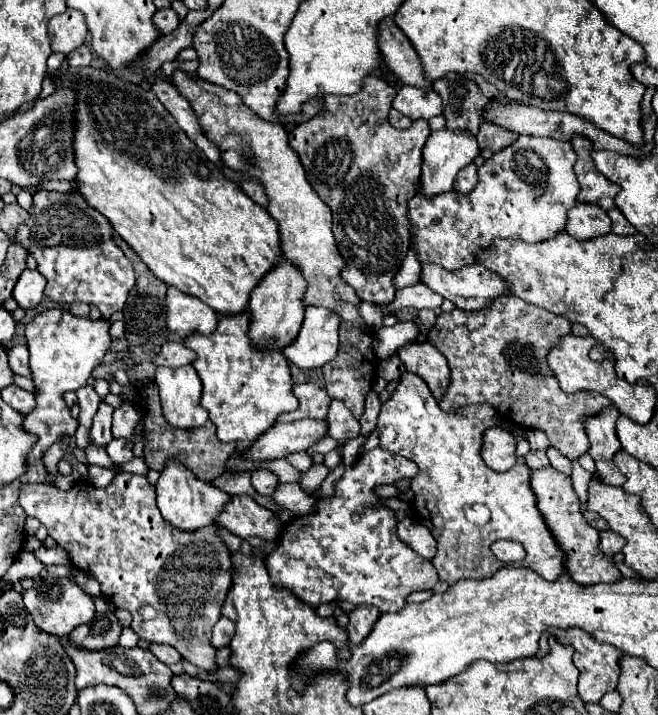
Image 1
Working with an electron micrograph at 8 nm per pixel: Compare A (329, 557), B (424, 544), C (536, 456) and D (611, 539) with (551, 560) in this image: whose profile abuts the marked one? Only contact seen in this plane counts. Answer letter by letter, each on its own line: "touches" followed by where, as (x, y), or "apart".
A: touches (403, 457)
B: touches (429, 531)
C: touches (528, 466)
D: apart

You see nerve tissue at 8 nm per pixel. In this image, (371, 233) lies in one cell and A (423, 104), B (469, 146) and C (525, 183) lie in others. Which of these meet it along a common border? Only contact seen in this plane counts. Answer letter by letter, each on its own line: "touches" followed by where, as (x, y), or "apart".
A: touches (393, 98)
B: touches (421, 161)
C: touches (408, 221)

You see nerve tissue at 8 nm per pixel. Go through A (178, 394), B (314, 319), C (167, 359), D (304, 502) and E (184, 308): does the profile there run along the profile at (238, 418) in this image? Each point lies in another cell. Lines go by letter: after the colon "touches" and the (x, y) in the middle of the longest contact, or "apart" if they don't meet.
A: touches (201, 391)
B: touches (285, 356)
C: touches (189, 349)
D: apart
E: touches (204, 333)

